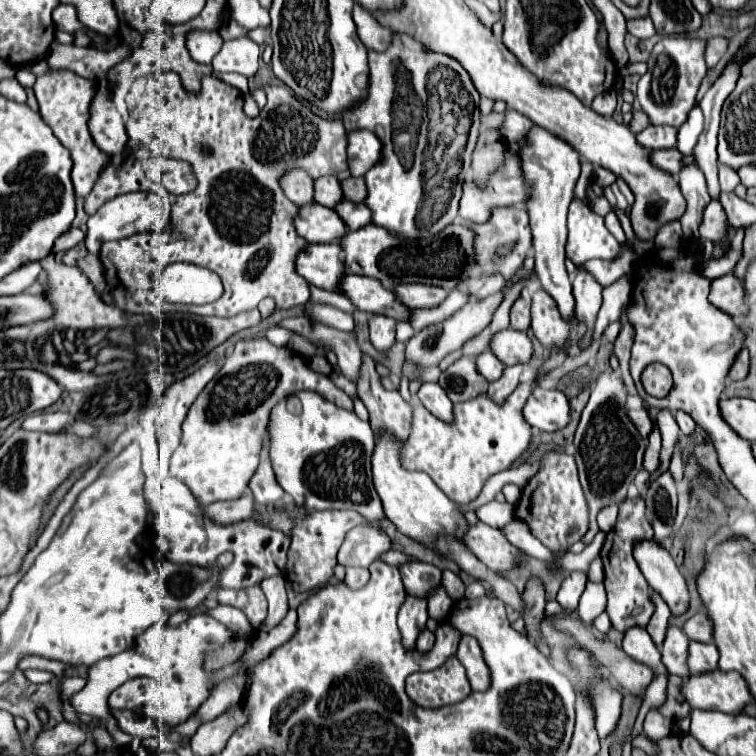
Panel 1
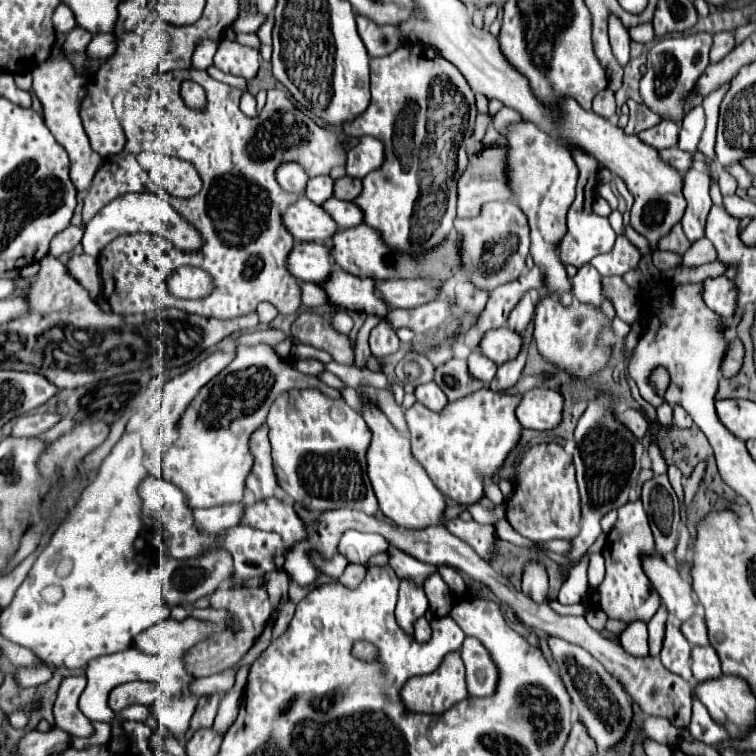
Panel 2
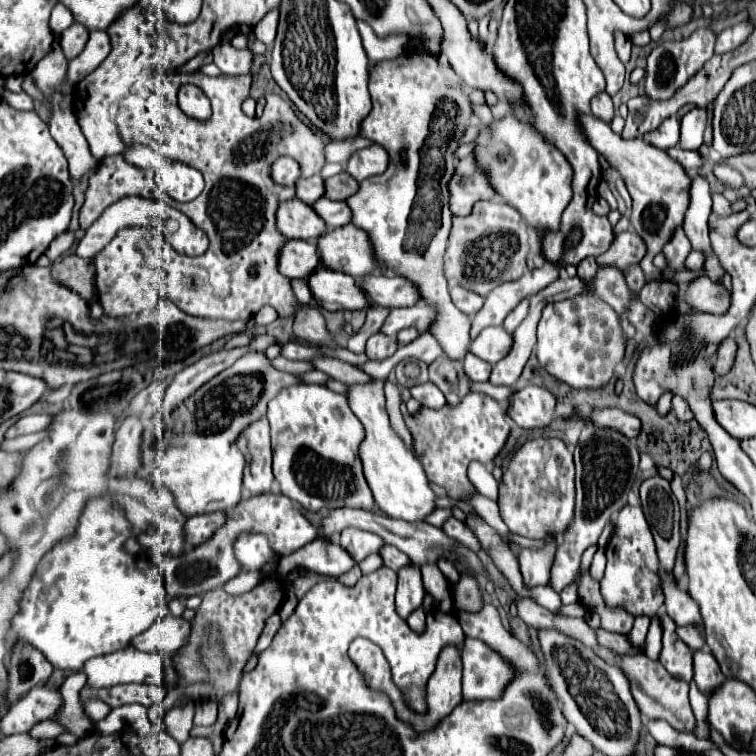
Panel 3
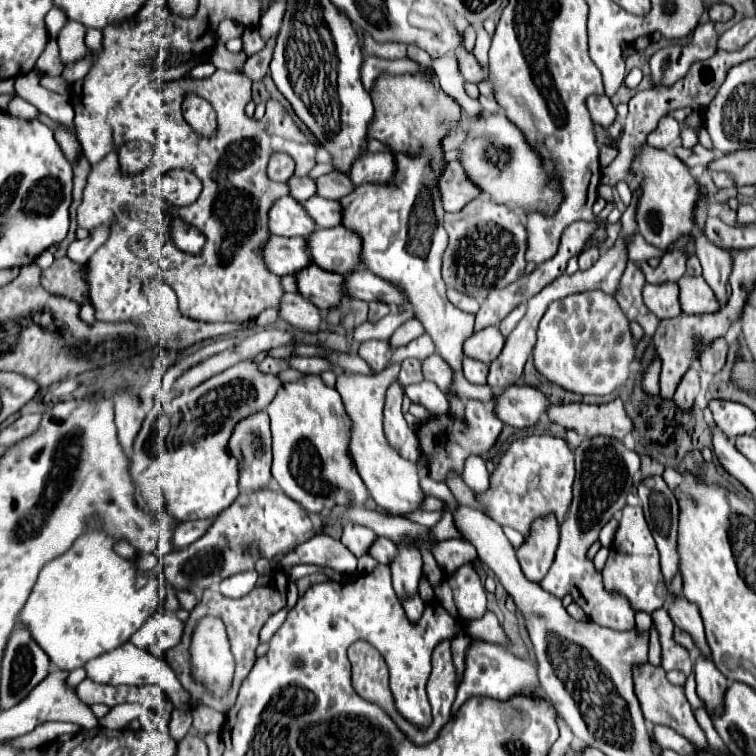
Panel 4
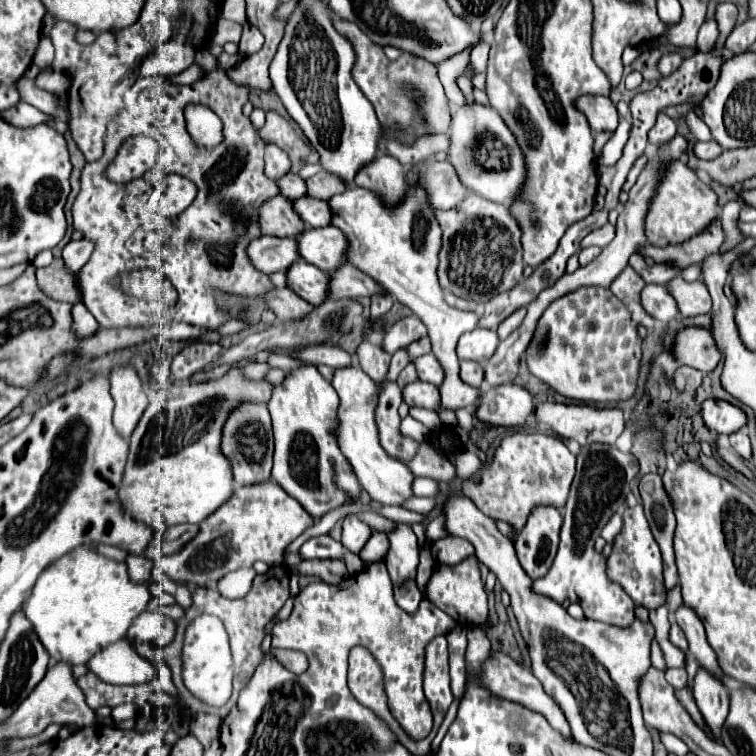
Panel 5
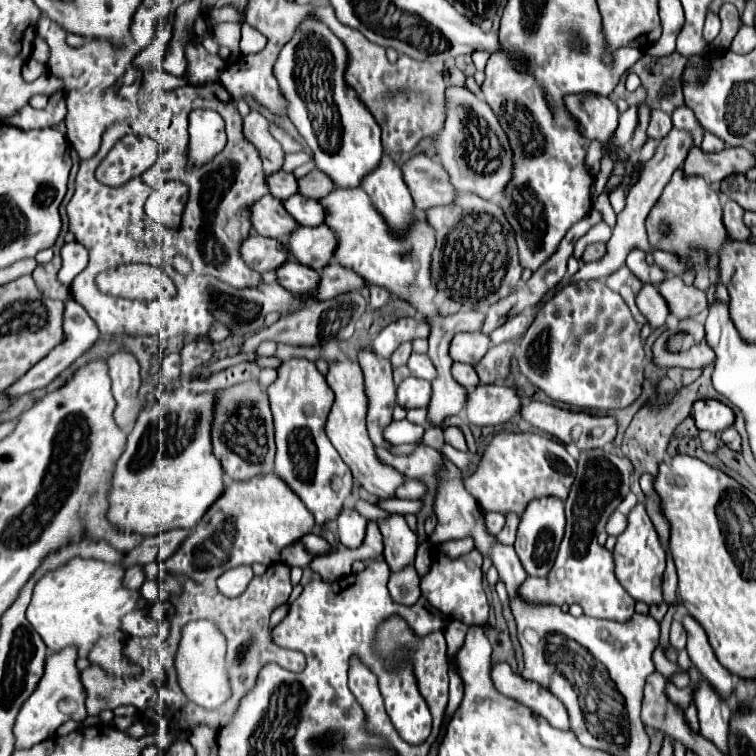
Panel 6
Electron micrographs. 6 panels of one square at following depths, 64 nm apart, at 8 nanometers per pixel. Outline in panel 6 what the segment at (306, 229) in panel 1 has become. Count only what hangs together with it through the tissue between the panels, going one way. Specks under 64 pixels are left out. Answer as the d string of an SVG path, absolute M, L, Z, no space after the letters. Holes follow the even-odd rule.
M274 196L260 198L250 208L252 228L262 236L286 242L292 230L298 228L298 224L296 220L292 220L292 216L288 216L288 210L282 206L282 200L276 200Z

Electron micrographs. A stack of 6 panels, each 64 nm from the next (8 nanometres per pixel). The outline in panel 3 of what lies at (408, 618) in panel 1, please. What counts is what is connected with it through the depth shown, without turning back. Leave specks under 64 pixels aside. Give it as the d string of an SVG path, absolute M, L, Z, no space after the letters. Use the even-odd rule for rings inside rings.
M410 566L398 572L398 590L396 590L396 612L406 620L416 608L424 602L424 586L420 578L420 568Z

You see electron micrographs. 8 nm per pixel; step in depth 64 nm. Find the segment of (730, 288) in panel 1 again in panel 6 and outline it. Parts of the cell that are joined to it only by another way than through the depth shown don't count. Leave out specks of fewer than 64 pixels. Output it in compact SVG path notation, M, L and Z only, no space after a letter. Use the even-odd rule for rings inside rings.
M668 276L658 286L658 290L666 298L670 306L670 314L678 316L680 320L698 316L700 312L708 310L706 292L698 290L696 286L686 286L680 276Z

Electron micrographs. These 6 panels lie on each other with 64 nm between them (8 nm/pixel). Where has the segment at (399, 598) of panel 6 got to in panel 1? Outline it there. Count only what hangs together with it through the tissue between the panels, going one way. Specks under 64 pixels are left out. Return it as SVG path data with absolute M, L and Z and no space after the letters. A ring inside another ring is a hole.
M424 630L420 636L418 636L418 642L416 642L416 650L418 652L426 652L434 646L434 634L430 630Z

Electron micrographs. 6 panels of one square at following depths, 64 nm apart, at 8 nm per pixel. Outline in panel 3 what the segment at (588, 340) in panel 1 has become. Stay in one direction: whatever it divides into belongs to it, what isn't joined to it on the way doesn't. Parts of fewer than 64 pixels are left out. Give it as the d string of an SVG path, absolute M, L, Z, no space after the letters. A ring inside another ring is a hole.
M586 258L578 264L578 276L580 280L584 280L584 284L592 284L592 276L596 276L596 262L594 258Z

